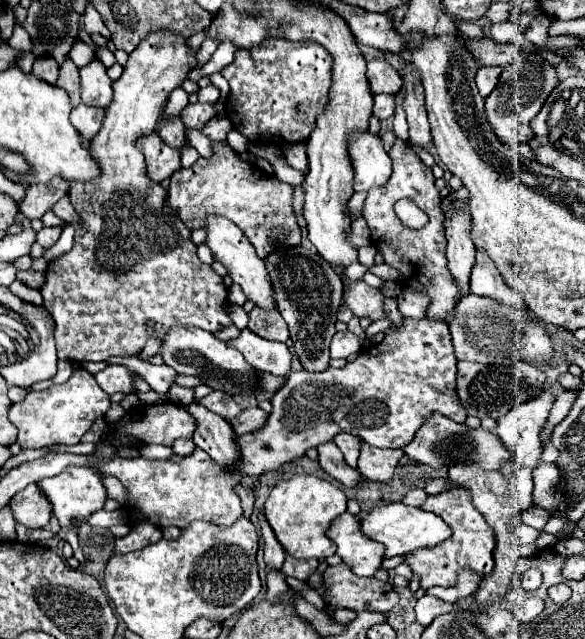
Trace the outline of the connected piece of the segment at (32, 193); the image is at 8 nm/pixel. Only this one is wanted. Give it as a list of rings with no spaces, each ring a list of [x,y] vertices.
[[[52,179],[46,185],[30,185],[26,191],[24,201],[18,205],[22,215],[30,221],[34,219],[42,219],[42,215],[68,193],[70,183],[66,183],[64,179]]]

